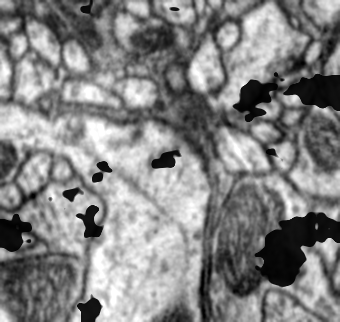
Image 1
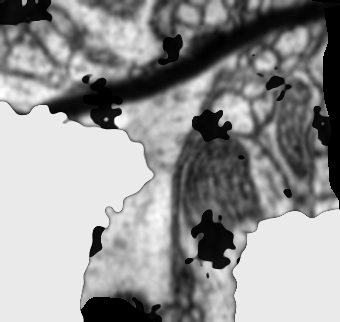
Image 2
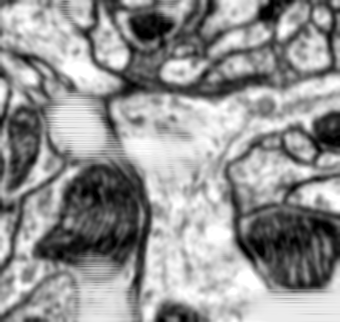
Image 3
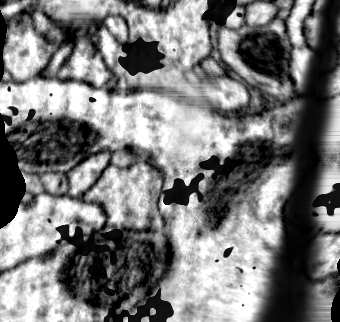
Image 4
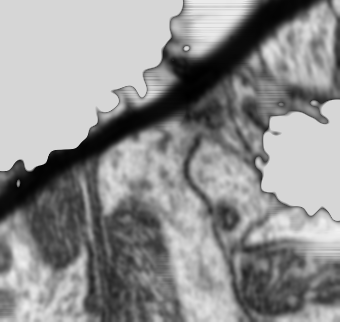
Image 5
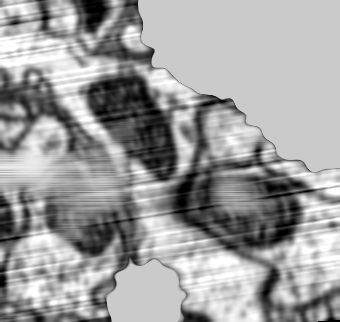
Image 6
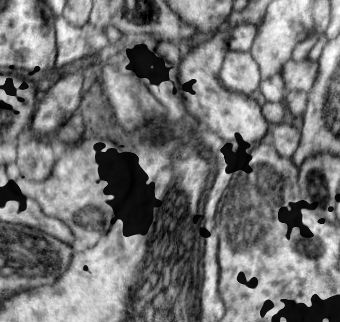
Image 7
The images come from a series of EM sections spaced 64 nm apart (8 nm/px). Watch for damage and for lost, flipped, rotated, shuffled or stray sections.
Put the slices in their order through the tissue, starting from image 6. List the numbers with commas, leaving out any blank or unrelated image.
6, 4, 2, 3, 1, 5, 7

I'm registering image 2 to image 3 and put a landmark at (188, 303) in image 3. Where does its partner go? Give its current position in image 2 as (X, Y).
(119, 274)

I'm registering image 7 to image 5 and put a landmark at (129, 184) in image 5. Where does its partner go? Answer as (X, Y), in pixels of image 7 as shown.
(182, 183)

